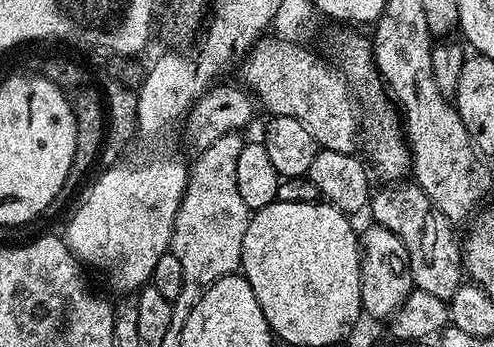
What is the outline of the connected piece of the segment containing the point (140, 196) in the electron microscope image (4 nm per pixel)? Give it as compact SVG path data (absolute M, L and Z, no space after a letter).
M153 157L150 161L126 161L110 164L97 177L81 206L73 213L69 226L63 230L65 244L77 256L82 266L94 265L117 289L140 290L150 284L155 263L173 244L173 224L189 182L190 166L177 157Z

